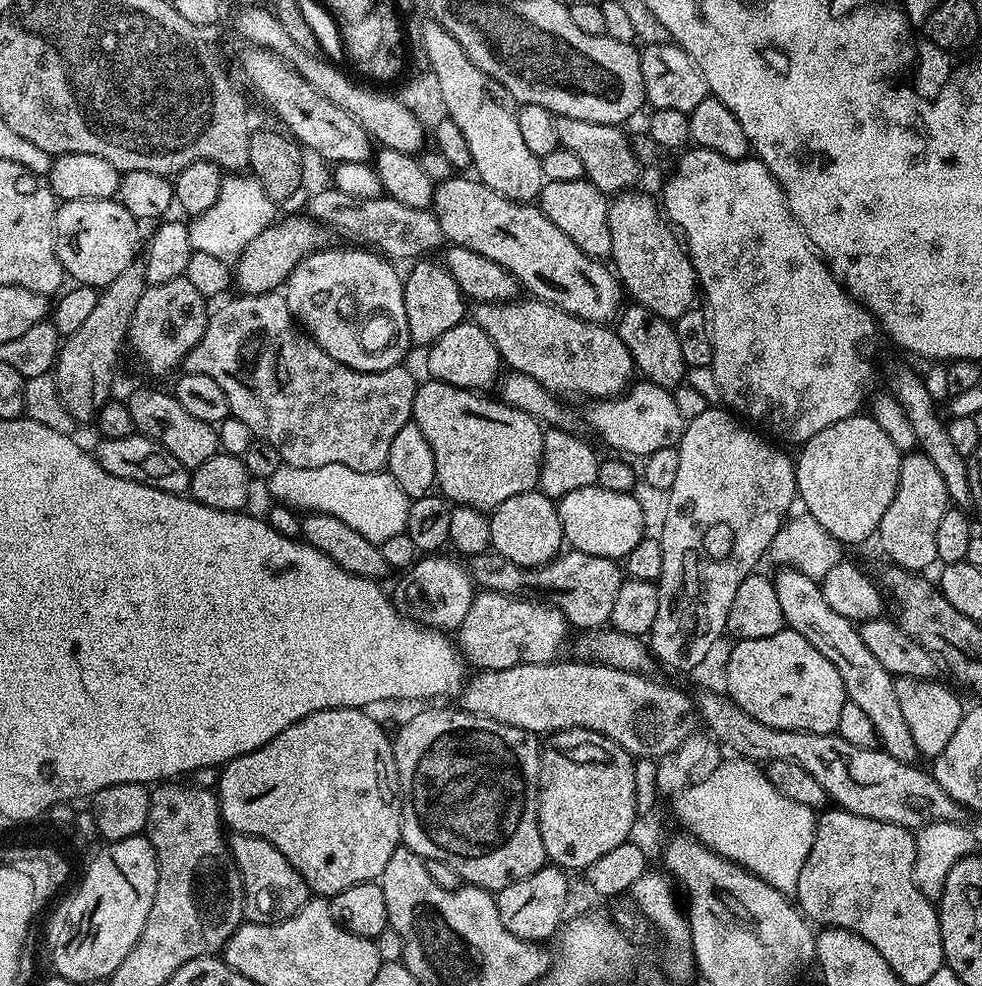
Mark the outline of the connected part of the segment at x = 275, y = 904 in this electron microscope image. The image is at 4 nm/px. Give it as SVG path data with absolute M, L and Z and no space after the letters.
M233 835L230 840L232 861L242 878L244 887L244 914L249 921L257 924L271 924L278 920L290 918L310 899L308 884L290 866L290 862L273 844L257 836Z

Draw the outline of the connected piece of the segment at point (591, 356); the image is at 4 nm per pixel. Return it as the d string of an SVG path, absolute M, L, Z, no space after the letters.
M517 298L505 304L477 303L475 309L474 322L492 339L501 361L511 371L534 378L553 394L565 392L568 396L606 400L633 383L632 355L611 327L583 320L535 298Z

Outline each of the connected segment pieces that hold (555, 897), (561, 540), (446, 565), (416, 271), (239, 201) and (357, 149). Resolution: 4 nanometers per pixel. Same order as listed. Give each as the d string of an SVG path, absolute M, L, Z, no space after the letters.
M545 866L530 874L530 878L522 878L495 893L502 926L506 926L510 934L523 940L551 941L557 935L565 919L564 911L568 908L568 876L569 873L565 869Z
M539 490L506 498L502 506L493 508L490 513L490 538L491 551L502 554L502 558L510 558L510 562L518 562L518 566L536 568L550 563L566 544L557 501Z
M428 554L417 559L396 584L394 603L403 616L408 616L429 628L459 629L462 618L470 610L470 602L477 594L467 567L459 559L451 560L445 554Z
M420 258L411 265L408 276L403 277L404 301L406 302L406 326L410 330L412 344L430 346L446 330L465 323L464 304L466 297L461 292L458 282L444 268L443 263L432 261L432 258Z
M228 174L224 176L222 186L218 190L218 202L210 206L201 216L191 217L187 221L190 234L190 246L193 252L211 254L214 258L222 258L229 262L240 259L240 255L278 219L278 205L266 198L266 190L251 174Z
M245 47L245 52L240 56L240 64L244 72L260 87L260 92L272 103L274 111L280 115L280 120L285 129L290 133L297 144L303 146L309 153L317 152L324 160L332 160L333 165L342 162L369 163L374 156L374 141L342 106L334 106L330 98L322 98L306 78L296 73L295 68L265 48Z

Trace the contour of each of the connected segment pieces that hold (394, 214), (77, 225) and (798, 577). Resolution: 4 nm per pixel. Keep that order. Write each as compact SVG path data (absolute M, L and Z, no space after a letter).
M327 186L321 192L316 192L308 200L307 215L316 220L325 228L331 228L333 233L349 236L349 241L360 246L367 246L375 250L379 255L393 261L411 261L413 258L423 257L425 254L432 254L432 251L443 249L446 241L442 234L442 226L438 226L436 213L426 208L415 208L414 206L402 206L402 202L394 202L381 194L378 198L350 198L342 194L335 186Z
M115 198L65 200L56 209L56 253L65 273L71 279L73 276L77 285L88 285L99 290L118 278L118 274L122 274L122 270L137 259L142 244L140 228L130 210L123 208Z
M781 567L777 576L771 577L774 586L774 594L778 594L778 603L782 606L782 614L787 627L802 634L818 654L823 654L838 674L842 674L842 686L845 697L854 705L860 707L866 718L870 718L870 726L874 726L876 739L879 747L890 758L898 758L898 762L916 764L918 753L914 746L914 738L906 727L906 718L898 707L898 694L896 693L896 680L870 654L866 642L862 642L860 631L853 621L847 620L842 614L837 614L832 607L826 603L819 583L811 580L806 574L798 569Z

